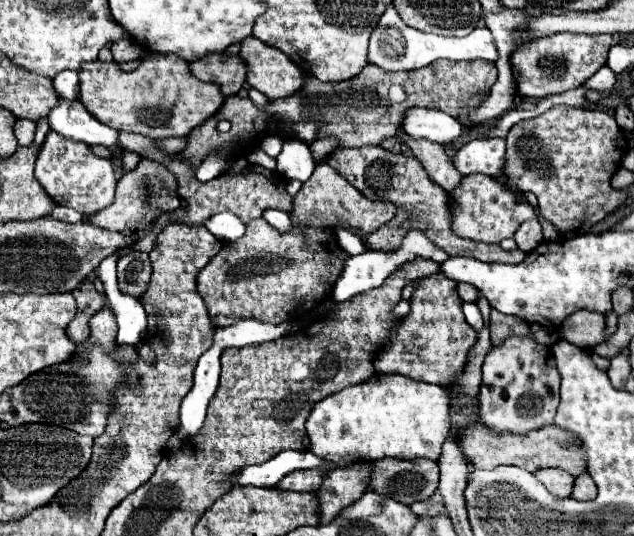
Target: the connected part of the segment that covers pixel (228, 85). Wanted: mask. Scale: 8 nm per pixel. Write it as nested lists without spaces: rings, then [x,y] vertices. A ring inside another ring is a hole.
[[[206,54],[190,62],[190,72],[202,82],[212,82],[220,86],[222,96],[234,96],[246,82],[246,62],[240,56],[228,54]]]

